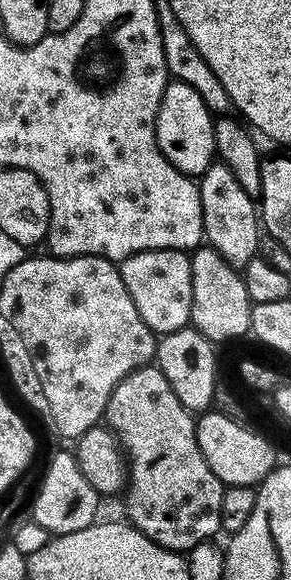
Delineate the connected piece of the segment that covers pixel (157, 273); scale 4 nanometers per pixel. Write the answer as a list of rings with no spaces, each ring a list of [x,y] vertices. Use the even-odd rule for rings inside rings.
[[[156,248],[150,252],[136,252],[120,261],[123,286],[139,310],[139,318],[147,322],[154,334],[174,332],[190,327],[191,316],[191,262],[184,251],[176,248]]]

